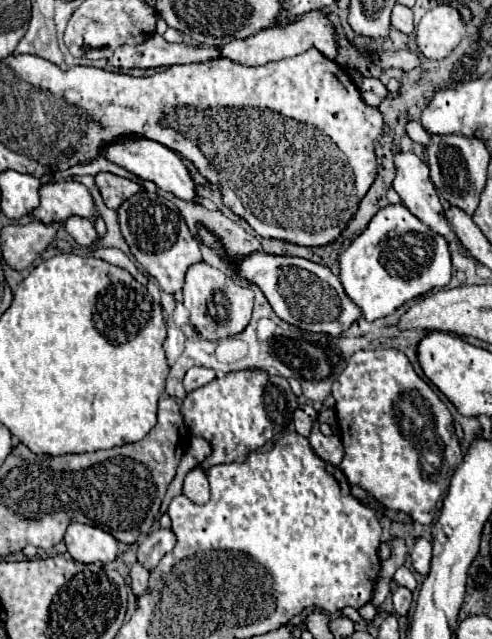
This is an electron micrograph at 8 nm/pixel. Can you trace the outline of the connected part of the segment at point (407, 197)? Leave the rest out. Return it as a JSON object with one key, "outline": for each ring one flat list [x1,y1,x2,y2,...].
{"outline":[[400,151,400,153,394,155,394,165,396,165,396,177,394,177,394,181,392,181,392,187,394,187,396,193,400,195,402,203,404,203,420,221,424,221,432,231,438,231,440,235,444,235,444,237,448,239,448,243,458,243,456,235,450,231,450,227,448,227,448,223,446,223,446,217,442,215,444,207,442,207,442,203,440,203,440,199,438,199,438,195,436,195,436,191,434,191,434,183,430,181,426,163,424,163,420,157,416,157,412,151]]}

